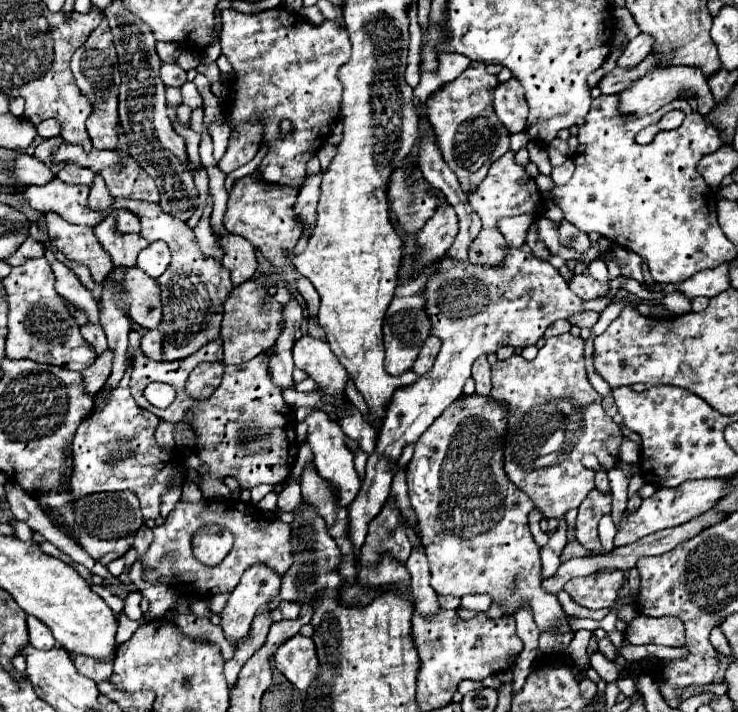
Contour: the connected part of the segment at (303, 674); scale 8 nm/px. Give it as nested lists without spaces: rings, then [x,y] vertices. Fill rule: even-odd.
[[[292,636],[274,654],[276,668],[302,692],[318,678],[318,656],[312,638]]]

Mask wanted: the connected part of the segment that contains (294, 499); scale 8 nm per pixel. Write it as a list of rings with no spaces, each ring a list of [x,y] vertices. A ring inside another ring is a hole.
[[[290,476],[290,478],[284,482],[284,488],[282,488],[280,496],[278,496],[278,508],[290,512],[290,510],[294,510],[294,508],[298,506],[298,502],[300,502],[300,486],[298,486],[298,482]]]

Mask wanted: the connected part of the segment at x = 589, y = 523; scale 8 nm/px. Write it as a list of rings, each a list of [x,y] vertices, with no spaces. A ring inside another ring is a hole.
[[[594,488],[578,506],[578,542],[592,554],[602,552],[598,538],[598,522],[602,516],[612,514],[612,494]]]

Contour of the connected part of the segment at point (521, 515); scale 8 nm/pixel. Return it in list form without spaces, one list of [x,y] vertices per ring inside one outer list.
[[[480,394],[460,398],[464,406],[460,408],[458,404],[450,404],[450,408],[446,408],[442,416],[434,420],[434,424],[418,438],[414,456],[406,466],[410,502],[416,510],[420,538],[430,562],[430,586],[438,594],[452,596],[488,594],[492,604],[502,606],[504,614],[514,614],[520,606],[528,606],[540,632],[570,632],[572,628],[568,624],[566,612],[562,610],[562,604],[554,594],[542,592],[540,586],[540,546],[534,542],[526,520],[534,506],[530,504],[530,498],[518,490],[504,472],[504,434],[508,426],[506,404]]]

